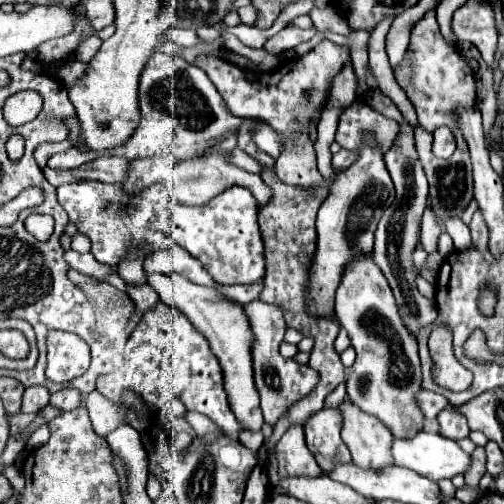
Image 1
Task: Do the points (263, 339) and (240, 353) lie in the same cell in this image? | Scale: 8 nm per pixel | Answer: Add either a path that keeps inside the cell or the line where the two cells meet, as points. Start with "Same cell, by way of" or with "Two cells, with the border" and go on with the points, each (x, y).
Two cells, with the border (243, 306), (253, 333), (251, 348), (253, 378), (259, 393), (260, 409), (262, 410), (265, 422)

